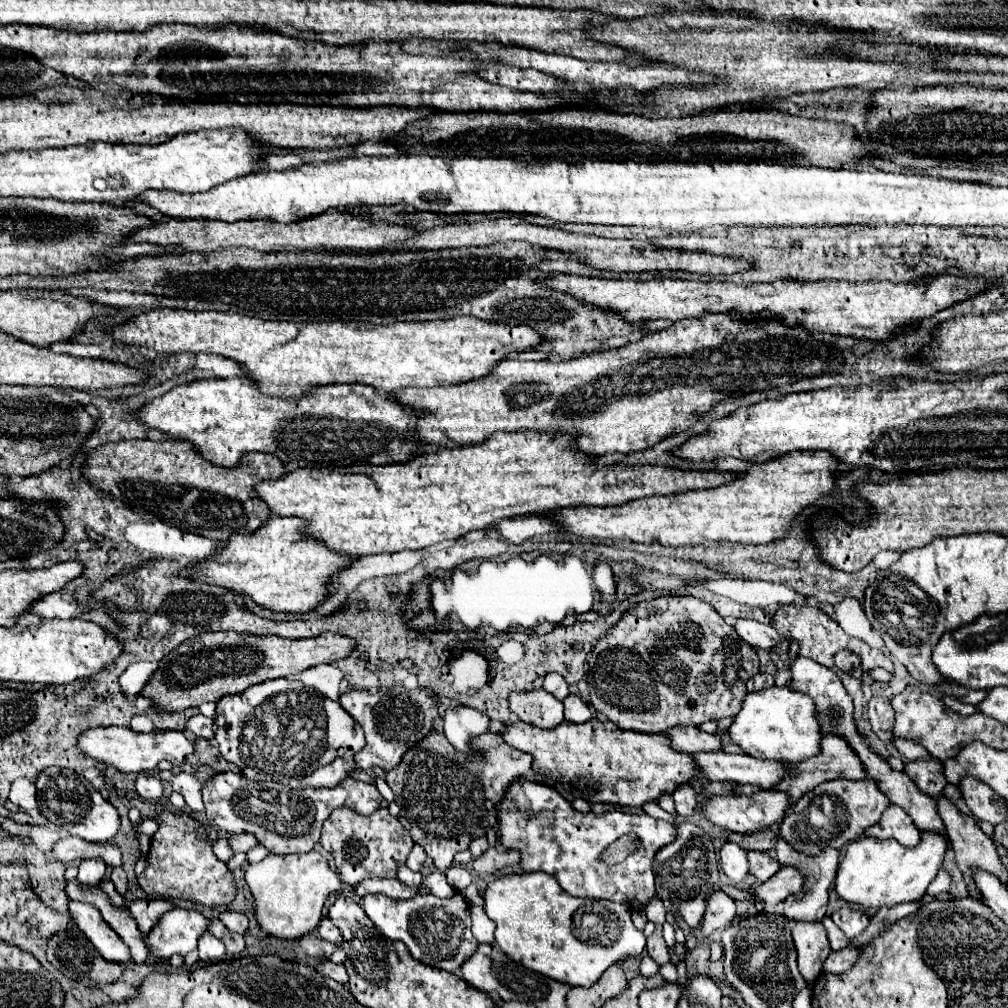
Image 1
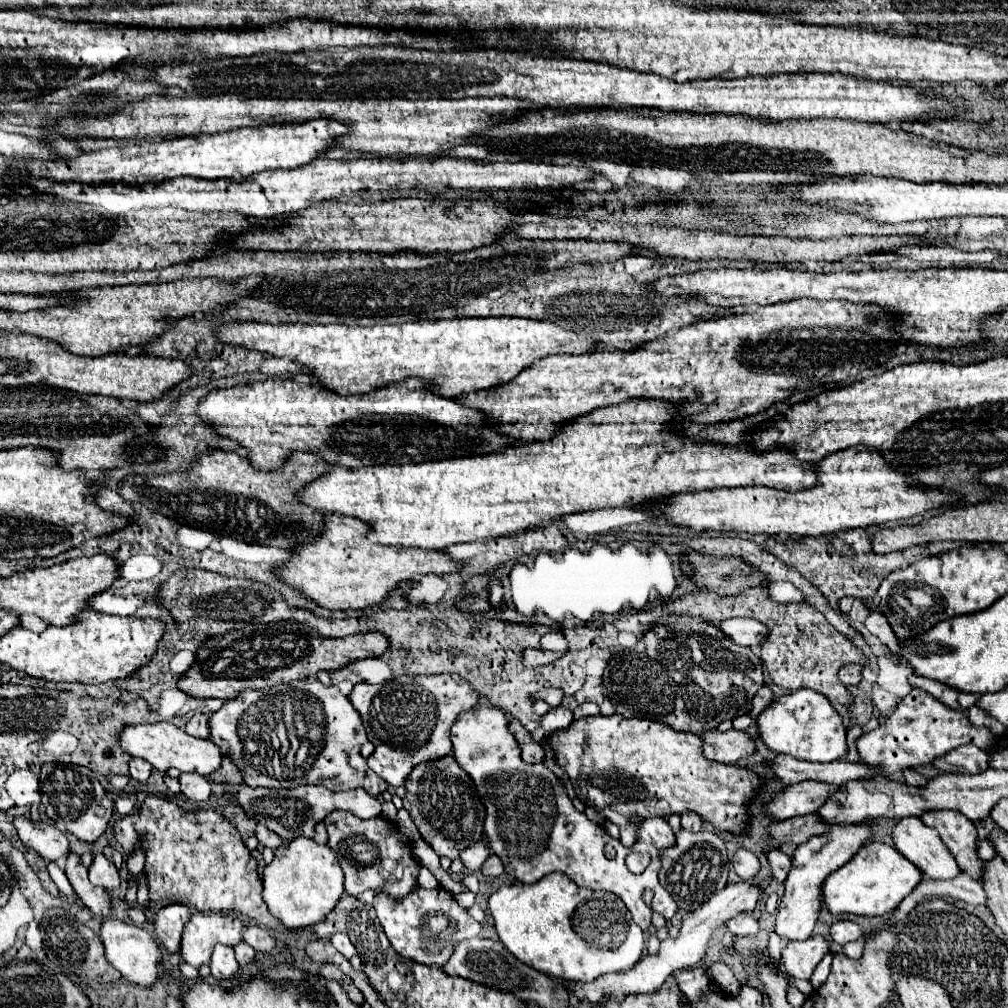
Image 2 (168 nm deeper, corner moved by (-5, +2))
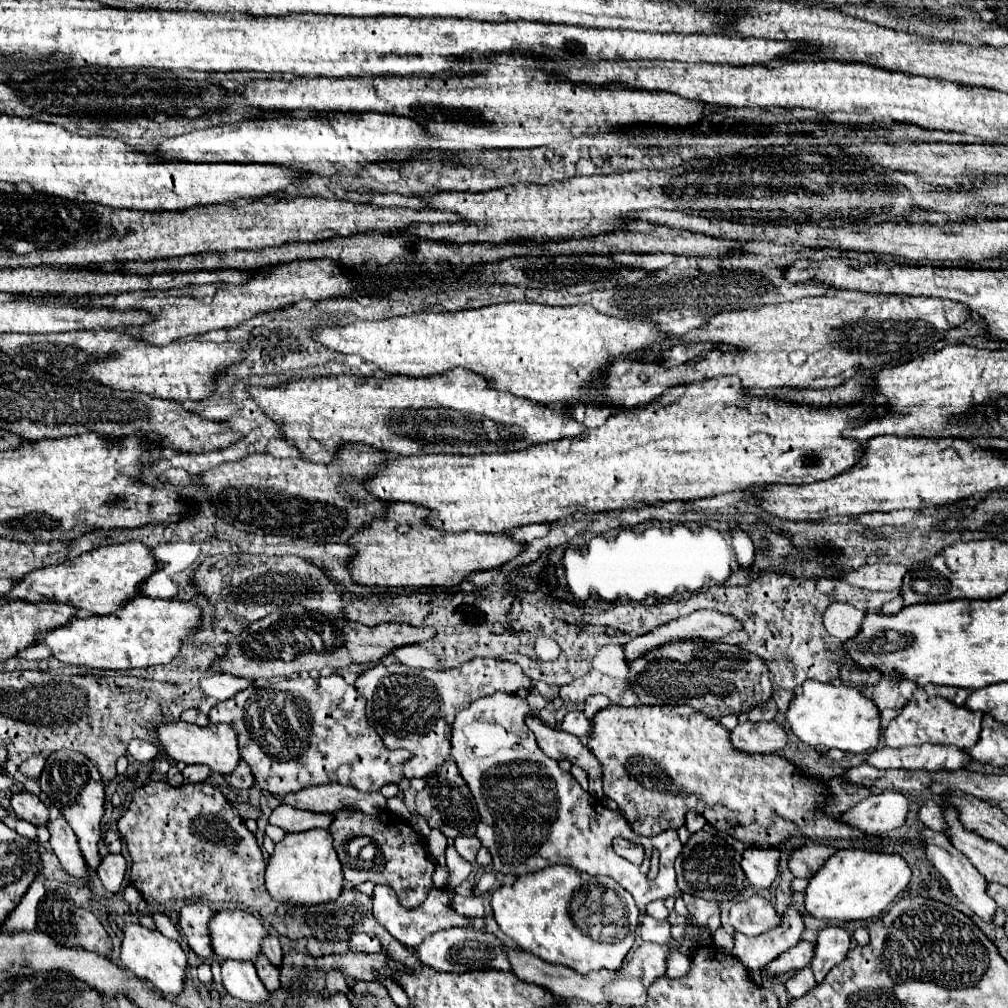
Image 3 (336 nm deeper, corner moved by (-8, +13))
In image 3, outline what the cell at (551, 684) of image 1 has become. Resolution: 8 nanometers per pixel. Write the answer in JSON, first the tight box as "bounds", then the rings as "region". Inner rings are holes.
{"bounds":[354,659,532,777],"region":[[[470,659],[464,665],[456,669],[440,669],[440,671],[430,671],[430,669],[410,669],[404,665],[374,665],[366,673],[362,673],[354,687],[358,693],[366,699],[366,717],[368,723],[376,729],[376,733],[382,737],[386,749],[406,749],[412,753],[412,759],[404,761],[404,777],[426,777],[434,773],[448,757],[450,757],[450,725],[454,717],[468,707],[472,701],[492,695],[496,691],[502,693],[518,693],[520,689],[528,691],[532,687],[532,681],[522,673],[522,669],[514,663],[506,661],[496,661],[496,659]]]}

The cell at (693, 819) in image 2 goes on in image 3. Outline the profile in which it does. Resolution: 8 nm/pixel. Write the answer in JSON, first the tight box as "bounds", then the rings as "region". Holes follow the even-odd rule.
{"bounds":[686,811,706,833],"region":[[[696,811],[686,813],[686,827],[688,827],[688,831],[690,831],[690,833],[700,831],[704,825],[706,825],[706,819],[704,819],[700,813],[696,813]]]}

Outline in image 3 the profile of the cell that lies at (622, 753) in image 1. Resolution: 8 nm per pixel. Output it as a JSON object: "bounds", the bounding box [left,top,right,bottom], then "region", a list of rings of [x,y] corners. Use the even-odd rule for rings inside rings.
{"bounds":[588,705,872,845],"region":[[[610,705],[592,719],[592,733],[588,737],[588,749],[600,759],[602,787],[606,797],[614,799],[630,823],[632,831],[650,837],[666,829],[678,829],[684,823],[688,811],[700,813],[718,833],[730,835],[746,845],[782,845],[788,837],[806,837],[812,841],[872,841],[872,837],[836,823],[836,817],[828,817],[818,807],[824,801],[824,789],[814,785],[812,779],[796,773],[794,765],[780,755],[748,755],[736,751],[728,739],[728,729],[718,721],[692,711],[686,705],[634,705],[618,707]]]}

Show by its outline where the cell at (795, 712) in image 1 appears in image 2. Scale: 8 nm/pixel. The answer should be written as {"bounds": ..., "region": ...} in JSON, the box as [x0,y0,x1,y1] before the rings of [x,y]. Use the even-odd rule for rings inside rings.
{"bounds":[757,688,849,762],"region":[[[801,688],[797,692],[791,692],[775,700],[767,710],[759,714],[757,726],[759,726],[759,736],[771,750],[789,754],[799,760],[833,762],[849,752],[847,726],[843,724],[843,718],[823,694],[817,694],[809,688]]]}

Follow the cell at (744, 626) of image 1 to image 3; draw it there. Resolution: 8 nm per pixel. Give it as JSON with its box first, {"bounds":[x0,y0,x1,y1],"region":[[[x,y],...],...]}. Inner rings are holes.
{"bounds":[624,609,744,661],"region":[[[700,609],[694,611],[686,617],[680,617],[668,625],[662,625],[654,629],[652,633],[646,633],[642,637],[632,639],[630,643],[624,645],[626,651],[626,661],[640,657],[644,651],[650,651],[652,647],[660,647],[670,641],[678,639],[706,639],[706,641],[716,641],[722,639],[734,631],[742,631],[744,625],[740,619],[714,611],[714,609]]]}

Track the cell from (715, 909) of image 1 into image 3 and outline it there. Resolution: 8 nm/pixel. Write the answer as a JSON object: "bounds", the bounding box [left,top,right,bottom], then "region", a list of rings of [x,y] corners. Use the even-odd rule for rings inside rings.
{"bounds":[730,895,780,935],"region":[[[752,895],[730,907],[730,923],[744,935],[760,935],[770,927],[776,927],[776,923],[780,923],[780,915],[770,901],[760,895]]]}

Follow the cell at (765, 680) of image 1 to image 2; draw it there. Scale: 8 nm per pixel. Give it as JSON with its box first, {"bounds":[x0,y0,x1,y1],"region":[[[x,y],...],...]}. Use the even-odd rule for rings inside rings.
{"bounds":[751,686,773,722],"region":[[[763,686],[759,692],[757,692],[757,696],[753,698],[753,708],[751,708],[751,718],[753,718],[753,722],[757,722],[757,714],[761,714],[761,710],[765,710],[769,704],[773,702],[773,692],[771,692],[771,688],[769,686]]]}

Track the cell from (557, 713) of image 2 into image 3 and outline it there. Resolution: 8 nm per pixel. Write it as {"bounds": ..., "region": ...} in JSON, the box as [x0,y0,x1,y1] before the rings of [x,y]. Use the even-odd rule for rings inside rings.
{"bounds":[560,711,592,741],"region":[[[570,711],[564,715],[560,729],[566,733],[572,733],[572,735],[578,735],[582,741],[586,741],[590,735],[592,723],[586,719],[586,715],[582,711]]]}

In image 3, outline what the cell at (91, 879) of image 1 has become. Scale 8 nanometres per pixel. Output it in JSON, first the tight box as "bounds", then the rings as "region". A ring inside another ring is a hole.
{"bounds":[96,853,126,893],"region":[[[108,853],[98,869],[96,869],[96,875],[100,877],[102,885],[110,891],[110,893],[116,893],[122,885],[122,879],[124,879],[124,873],[126,873],[126,859],[120,855],[120,853]]]}

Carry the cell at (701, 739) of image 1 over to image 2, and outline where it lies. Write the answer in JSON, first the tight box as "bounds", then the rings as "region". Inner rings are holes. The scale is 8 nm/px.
{"bounds":[703,728,757,764],"region":[[[733,728],[727,732],[709,730],[703,734],[703,740],[705,740],[703,746],[705,756],[709,760],[723,762],[723,764],[737,764],[743,758],[757,752],[757,740],[751,734]]]}

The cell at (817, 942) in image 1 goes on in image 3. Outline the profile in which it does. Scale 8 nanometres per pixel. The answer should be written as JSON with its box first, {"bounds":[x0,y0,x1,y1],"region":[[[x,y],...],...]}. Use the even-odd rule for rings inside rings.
{"bounds":[766,941,814,975],"region":[[[798,941],[792,949],[784,951],[778,955],[766,969],[770,975],[780,975],[780,973],[794,973],[806,965],[812,963],[814,957],[814,943],[812,941]]]}

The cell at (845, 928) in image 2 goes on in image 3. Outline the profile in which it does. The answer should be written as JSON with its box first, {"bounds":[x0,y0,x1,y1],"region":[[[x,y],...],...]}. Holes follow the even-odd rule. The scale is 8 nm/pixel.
{"bounds":[812,925,850,983],"region":[[[828,925],[818,933],[816,953],[812,959],[812,971],[818,983],[836,963],[844,959],[848,947],[850,947],[850,933],[840,925]]]}

